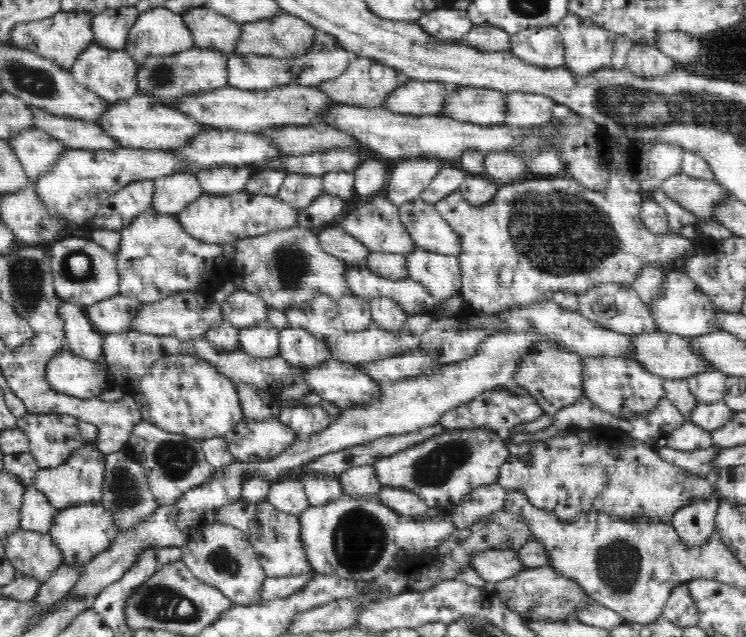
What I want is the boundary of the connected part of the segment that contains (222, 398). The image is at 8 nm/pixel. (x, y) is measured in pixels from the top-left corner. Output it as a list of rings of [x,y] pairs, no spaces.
[[[171,354],[154,362],[148,374],[145,374],[134,386],[134,400],[138,402],[141,418],[168,432],[183,434],[198,439],[224,436],[240,422],[246,420],[240,406],[235,381],[220,373],[212,363],[191,354]]]

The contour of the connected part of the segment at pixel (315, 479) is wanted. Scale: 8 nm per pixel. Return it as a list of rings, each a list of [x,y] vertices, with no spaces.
[[[326,473],[308,474],[301,478],[305,493],[312,506],[320,506],[340,498],[343,488],[339,477]]]

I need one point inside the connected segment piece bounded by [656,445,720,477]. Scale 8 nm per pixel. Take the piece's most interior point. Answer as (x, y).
(701, 462)

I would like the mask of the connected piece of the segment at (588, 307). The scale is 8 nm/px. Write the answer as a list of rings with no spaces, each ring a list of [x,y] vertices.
[[[613,283],[596,285],[578,295],[578,300],[579,313],[608,330],[625,335],[650,334],[659,331],[648,305],[642,302],[638,293],[630,285],[616,285]]]

